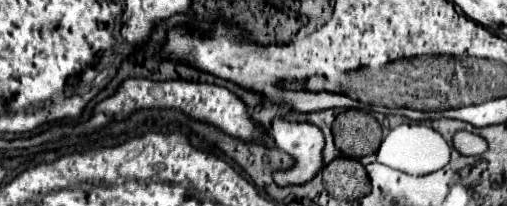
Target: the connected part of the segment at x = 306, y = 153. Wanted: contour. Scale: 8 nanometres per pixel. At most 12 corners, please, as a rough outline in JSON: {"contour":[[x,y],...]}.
{"contour":[[274,118],[270,132],[294,156],[274,172],[282,186],[302,184],[322,168],[322,130],[312,122]]}

